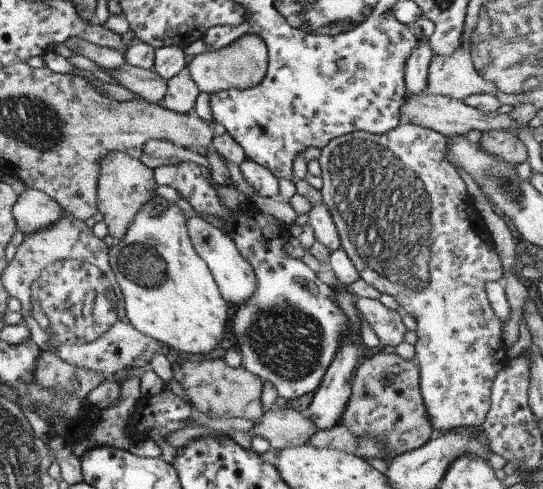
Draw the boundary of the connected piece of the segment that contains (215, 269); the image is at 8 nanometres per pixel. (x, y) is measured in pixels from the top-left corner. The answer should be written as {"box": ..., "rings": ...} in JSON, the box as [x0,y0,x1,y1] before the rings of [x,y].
{"box":[186,216,256,305],"rings":[[[200,216],[186,218],[186,229],[196,255],[200,256],[200,259],[210,270],[210,275],[212,275],[212,279],[217,285],[220,297],[230,305],[244,303],[254,293],[256,277],[254,277],[250,265],[238,253],[228,234],[218,229],[218,227],[214,227]]]}

